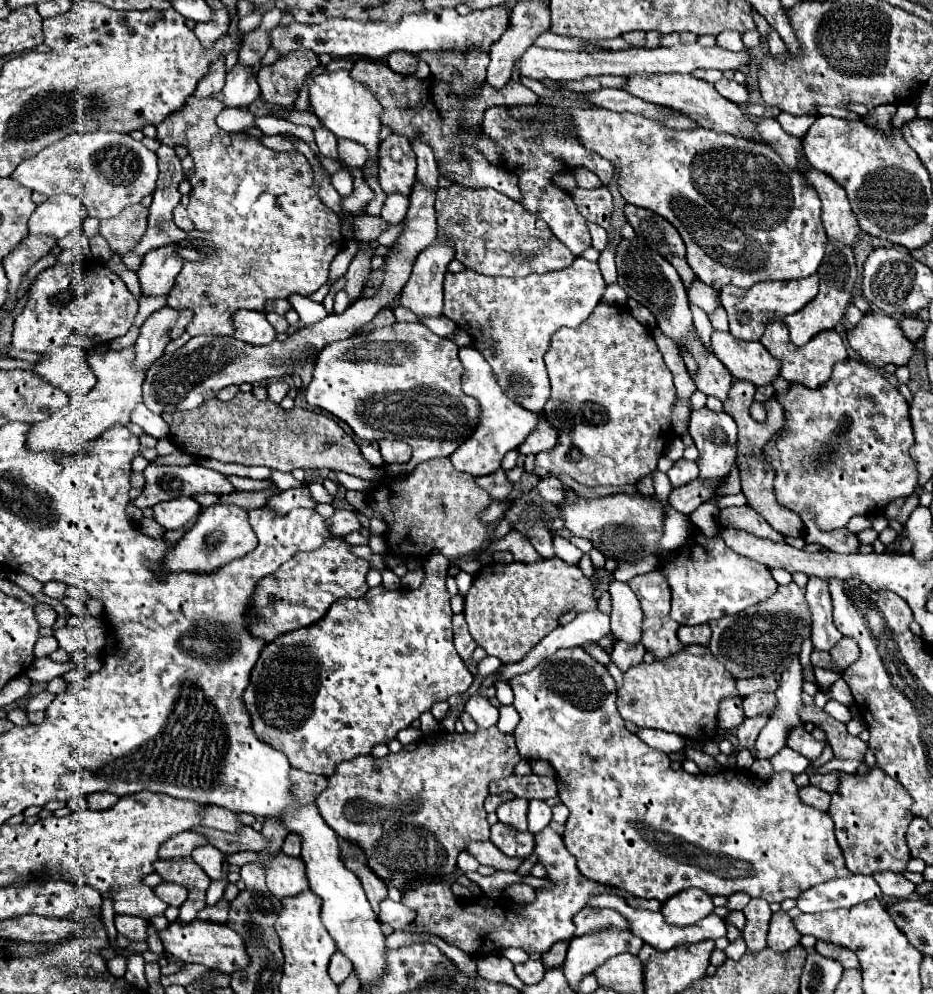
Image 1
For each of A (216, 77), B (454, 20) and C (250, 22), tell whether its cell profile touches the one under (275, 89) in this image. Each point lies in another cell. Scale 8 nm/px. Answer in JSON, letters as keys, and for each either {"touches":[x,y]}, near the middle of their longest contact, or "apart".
{"A":"apart","B":{"touches":[297,50]},"C":"apart"}

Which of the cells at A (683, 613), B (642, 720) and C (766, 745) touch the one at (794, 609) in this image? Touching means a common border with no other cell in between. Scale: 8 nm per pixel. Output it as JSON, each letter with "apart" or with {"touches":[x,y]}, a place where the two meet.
{"A":{"touches":[745,608]},"B":{"touches":[721,663]},"C":{"touches":[786,663]}}

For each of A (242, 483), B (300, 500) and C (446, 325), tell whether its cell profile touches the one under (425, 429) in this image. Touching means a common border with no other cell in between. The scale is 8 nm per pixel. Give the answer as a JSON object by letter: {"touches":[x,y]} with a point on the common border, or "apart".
{"A":"apart","B":"apart","C":{"touches":[431,330]}}

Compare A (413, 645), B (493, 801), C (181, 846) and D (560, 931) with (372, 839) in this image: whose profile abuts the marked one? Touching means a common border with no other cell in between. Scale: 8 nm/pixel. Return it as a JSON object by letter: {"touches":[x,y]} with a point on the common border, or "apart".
{"A":{"touches":[347,760]},"B":{"touches":[483,805]},"C":"apart","D":{"touches":[421,884]}}

